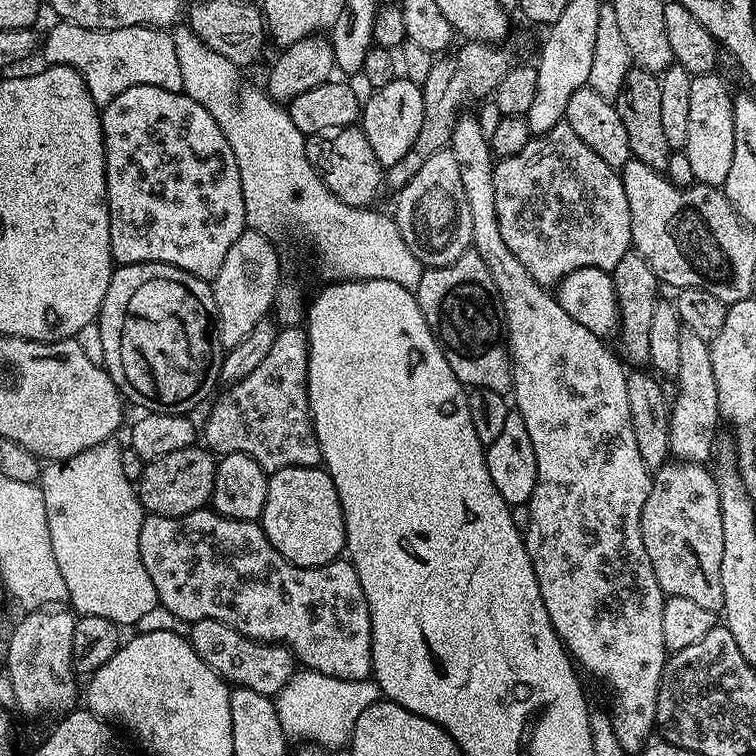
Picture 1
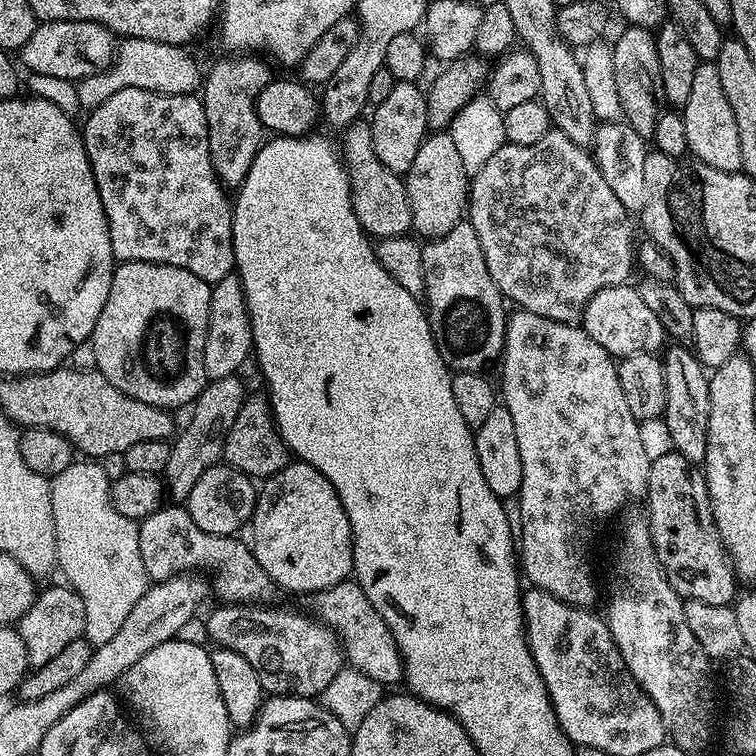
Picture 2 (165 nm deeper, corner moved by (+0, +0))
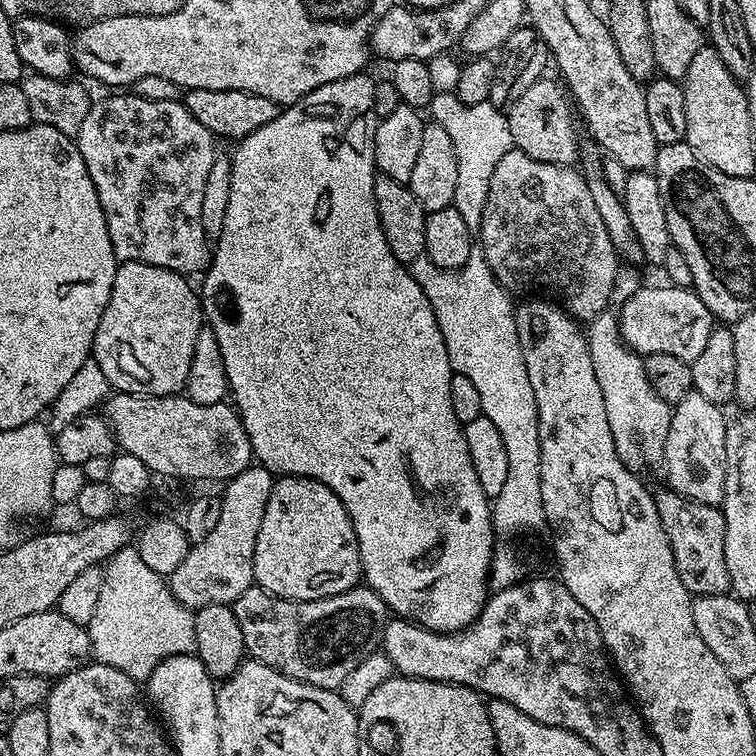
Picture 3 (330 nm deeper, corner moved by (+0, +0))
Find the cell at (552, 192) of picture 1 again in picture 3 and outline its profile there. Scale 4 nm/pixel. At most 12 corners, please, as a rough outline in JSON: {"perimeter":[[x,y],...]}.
{"perimeter":[[494,166],[478,248],[508,293],[591,322],[618,253],[583,171]]}

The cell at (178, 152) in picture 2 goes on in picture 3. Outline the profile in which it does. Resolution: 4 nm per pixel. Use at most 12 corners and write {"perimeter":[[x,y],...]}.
{"perimeter":[[97,99],[74,137],[120,262],[203,273],[212,132]]}

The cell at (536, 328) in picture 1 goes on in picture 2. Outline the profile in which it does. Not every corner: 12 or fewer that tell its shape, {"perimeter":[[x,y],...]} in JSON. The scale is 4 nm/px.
{"perimeter":[[516,310],[498,379],[518,564],[591,609],[592,528],[648,491],[617,361]]}

